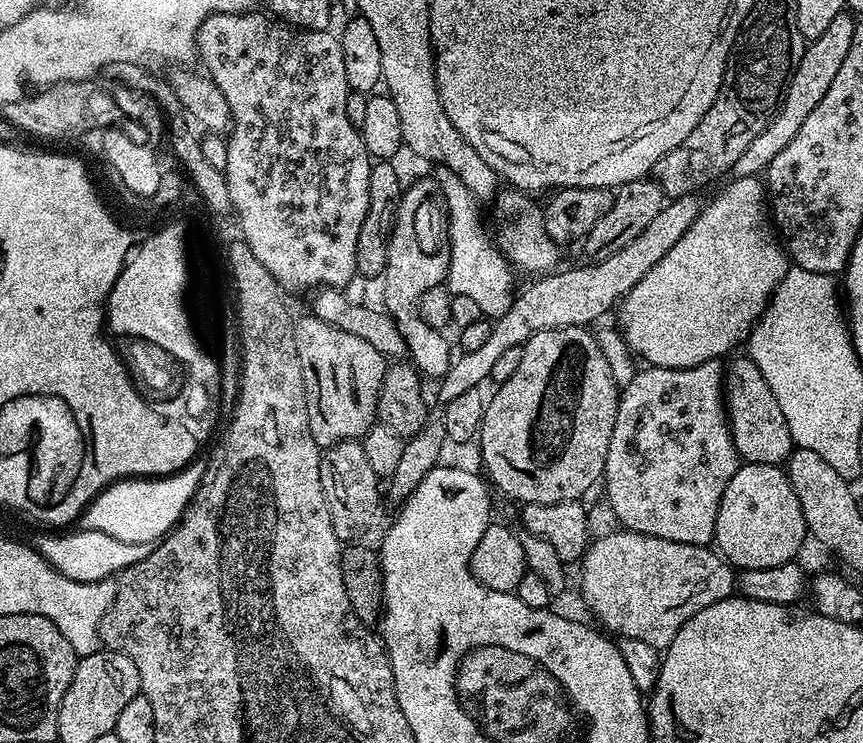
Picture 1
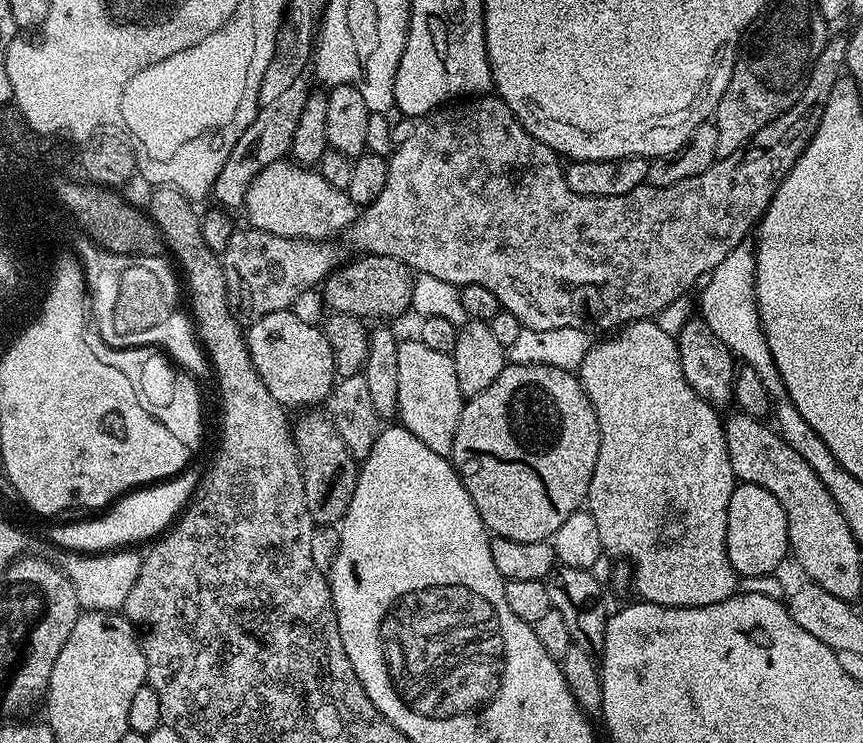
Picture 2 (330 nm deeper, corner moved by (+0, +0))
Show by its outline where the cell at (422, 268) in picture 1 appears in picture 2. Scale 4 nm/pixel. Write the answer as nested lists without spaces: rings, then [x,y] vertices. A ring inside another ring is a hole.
[[[419,338],[400,340],[398,346],[398,413],[399,423],[414,438],[430,446],[434,454],[451,457],[454,430],[464,409],[466,397],[458,390],[458,374],[451,355],[442,350],[430,350]]]

